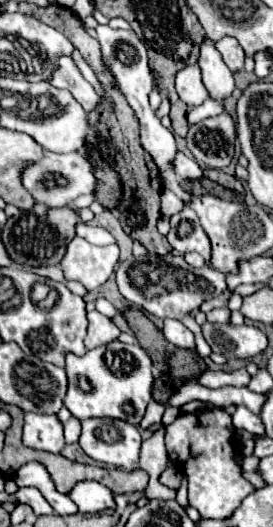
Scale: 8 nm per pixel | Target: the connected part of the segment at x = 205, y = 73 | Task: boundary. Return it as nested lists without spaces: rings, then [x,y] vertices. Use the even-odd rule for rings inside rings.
[[[204,41],[202,49],[200,49],[198,65],[202,71],[202,83],[214,101],[222,103],[222,99],[232,95],[232,91],[234,91],[232,71],[224,65],[220,53],[214,49],[212,43]]]

